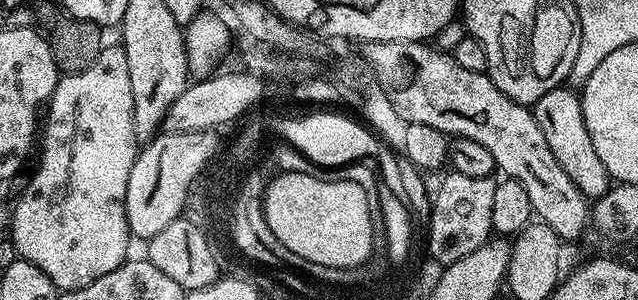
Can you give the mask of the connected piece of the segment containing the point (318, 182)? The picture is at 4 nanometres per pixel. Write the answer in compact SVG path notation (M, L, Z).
M280 171L268 181L268 187L268 219L280 240L292 245L296 253L304 253L312 261L324 261L329 267L353 270L371 258L370 212L358 183L323 181L308 171Z

